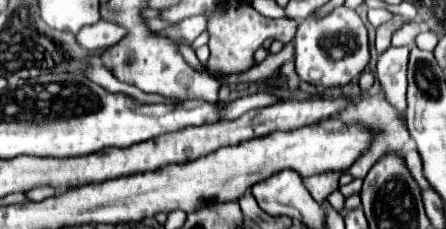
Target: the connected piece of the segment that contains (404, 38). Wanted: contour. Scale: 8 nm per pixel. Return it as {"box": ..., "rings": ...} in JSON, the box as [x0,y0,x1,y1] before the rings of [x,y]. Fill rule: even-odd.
{"box":[392,21,422,45],"rings":[[[410,21],[410,23],[404,23],[400,29],[396,29],[394,31],[394,35],[392,35],[392,45],[414,45],[414,39],[416,39],[416,35],[420,33],[422,29],[420,29],[420,25],[416,23],[416,21]]]}

